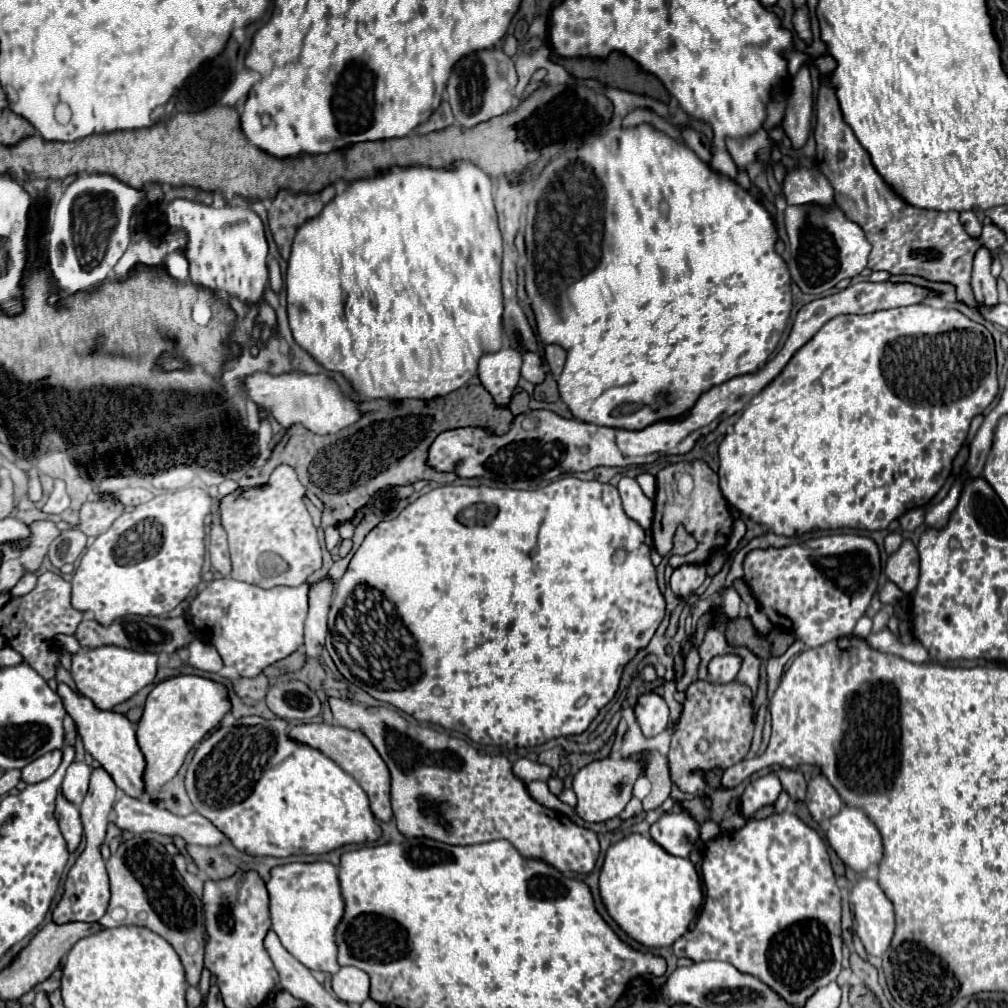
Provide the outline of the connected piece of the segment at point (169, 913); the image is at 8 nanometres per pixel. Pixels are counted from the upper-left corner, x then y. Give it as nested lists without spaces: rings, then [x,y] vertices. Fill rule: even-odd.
[[[134,836],[122,842],[116,854],[110,856],[110,860],[106,862],[106,870],[110,876],[112,898],[108,912],[100,920],[100,926],[116,928],[122,924],[138,924],[160,934],[180,956],[188,984],[198,986],[204,968],[202,904],[200,898],[182,880],[180,872],[174,868],[174,860],[170,864],[170,854],[166,852],[166,848],[156,840]],[[138,878],[152,878],[152,902],[148,898],[148,892],[144,890],[144,884]]]

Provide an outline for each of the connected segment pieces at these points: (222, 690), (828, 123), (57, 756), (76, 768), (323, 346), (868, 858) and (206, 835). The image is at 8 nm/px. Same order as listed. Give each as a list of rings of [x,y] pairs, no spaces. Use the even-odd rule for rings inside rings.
[[[178,676],[160,682],[146,698],[144,714],[136,726],[136,738],[146,756],[146,792],[158,792],[176,776],[186,754],[232,710],[228,688],[222,682],[204,676]]]
[[[828,84],[820,86],[816,98],[814,138],[818,168],[832,184],[836,204],[842,208],[846,218],[860,224],[866,240],[872,244],[868,268],[888,270],[890,274],[918,274],[926,280],[950,282],[956,286],[956,294],[962,304],[974,304],[970,288],[974,254],[980,246],[996,252],[1006,242],[1004,232],[994,224],[988,224],[982,228],[978,238],[972,238],[960,224],[958,212],[922,210],[904,202],[874,170],[868,152],[860,146],[852,128],[844,122],[836,94]]]
[[[62,750],[48,752],[48,754],[36,758],[34,762],[30,762],[28,766],[22,768],[22,780],[26,784],[42,782],[42,780],[50,778],[56,772],[56,768],[60,766],[60,762],[62,762]]]
[[[72,762],[68,766],[68,772],[64,776],[64,782],[62,782],[60,790],[72,804],[76,804],[76,806],[82,804],[84,794],[88,792],[90,774],[92,774],[92,768],[86,766],[84,762]]]
[[[456,162],[454,170],[434,170],[424,166],[392,168],[378,178],[352,182],[344,192],[334,196],[318,218],[300,226],[292,243],[285,277],[287,313],[290,330],[298,346],[314,356],[326,370],[340,372],[362,398],[420,398],[430,400],[462,388],[478,368],[482,354],[502,348],[502,286],[500,286],[502,238],[492,202],[492,180],[470,162]]]
[[[844,806],[830,820],[826,838],[838,858],[856,872],[866,872],[882,858],[884,844],[880,832],[860,808]]]
[[[122,796],[114,804],[114,812],[116,812],[114,824],[126,832],[134,832],[134,834],[156,832],[156,834],[164,834],[164,836],[182,836],[188,844],[200,844],[200,846],[216,846],[224,840],[224,834],[212,822],[208,822],[204,816],[200,816],[198,812],[194,812],[190,816],[176,816],[170,810],[158,808],[146,800],[136,800],[130,796]]]

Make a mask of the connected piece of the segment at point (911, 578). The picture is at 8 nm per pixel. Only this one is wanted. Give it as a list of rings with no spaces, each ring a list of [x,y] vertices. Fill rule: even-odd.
[[[904,540],[902,546],[886,560],[886,578],[894,582],[904,594],[914,592],[918,584],[918,552],[910,540]]]

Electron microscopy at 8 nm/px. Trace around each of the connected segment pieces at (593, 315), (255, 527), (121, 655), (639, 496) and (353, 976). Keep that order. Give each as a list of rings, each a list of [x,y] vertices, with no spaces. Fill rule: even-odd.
[[[640,124],[636,128],[612,128],[608,132],[604,132],[602,136],[598,136],[596,140],[588,142],[588,144],[582,144],[580,148],[572,150],[572,152],[564,152],[556,158],[552,158],[546,168],[542,170],[542,174],[534,180],[534,188],[532,188],[532,198],[528,202],[528,224],[526,224],[526,256],[528,256],[528,264],[526,264],[526,292],[528,296],[532,298],[532,310],[536,314],[536,324],[538,324],[538,336],[542,338],[544,344],[560,344],[568,358],[566,358],[566,364],[564,364],[564,370],[560,374],[560,382],[558,382],[558,392],[560,392],[560,400],[570,408],[572,416],[576,420],[582,420],[582,422],[592,422],[592,424],[600,424],[600,426],[614,426],[614,428],[628,428],[628,430],[640,430],[640,428],[646,428],[654,422],[660,422],[660,420],[668,420],[668,418],[680,418],[684,416],[692,404],[696,402],[696,398],[706,392],[708,388],[716,386],[716,384],[722,384],[734,376],[742,376],[742,374],[750,374],[750,372],[756,372],[760,366],[764,366],[764,362],[768,360],[768,356],[774,352],[774,348],[778,346],[780,342],[780,336],[788,324],[788,316],[790,316],[790,310],[792,310],[792,294],[790,294],[790,272],[788,272],[788,266],[786,262],[782,260],[782,256],[776,254],[774,246],[776,246],[776,240],[778,240],[778,234],[776,234],[776,228],[774,228],[774,222],[772,222],[772,216],[768,214],[768,210],[756,202],[742,186],[738,186],[734,180],[730,180],[728,176],[724,174],[718,174],[716,170],[712,170],[706,162],[702,162],[688,146],[684,144],[678,144],[676,140],[668,138],[666,134],[662,132],[656,132],[652,126],[648,124]]]
[[[282,464],[272,472],[266,488],[238,488],[222,498],[220,514],[222,514],[222,526],[228,534],[230,558],[232,558],[230,578],[256,584],[260,588],[300,586],[308,580],[312,572],[322,568],[322,548],[318,542],[316,526],[312,524],[312,518],[304,504],[304,492],[306,488],[300,484],[296,472],[290,466]]]
[[[100,646],[72,654],[72,678],[82,696],[90,698],[98,710],[110,710],[128,700],[156,678],[158,656],[152,652],[134,652],[120,646]]]
[[[620,480],[618,492],[622,498],[622,506],[628,518],[638,522],[644,530],[650,530],[652,514],[654,514],[654,502],[644,496],[642,488],[638,484],[632,484],[632,480]]]
[[[344,966],[332,976],[332,990],[342,1002],[362,1004],[370,998],[370,978],[360,968]]]

